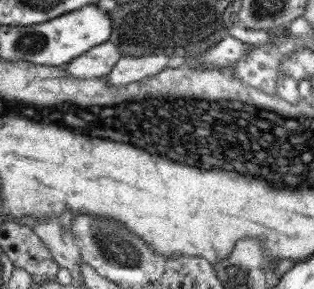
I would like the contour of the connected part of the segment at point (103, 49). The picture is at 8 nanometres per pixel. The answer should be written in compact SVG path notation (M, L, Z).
M105 41L64 66L66 73L74 79L97 78L108 75L120 58L118 48Z

